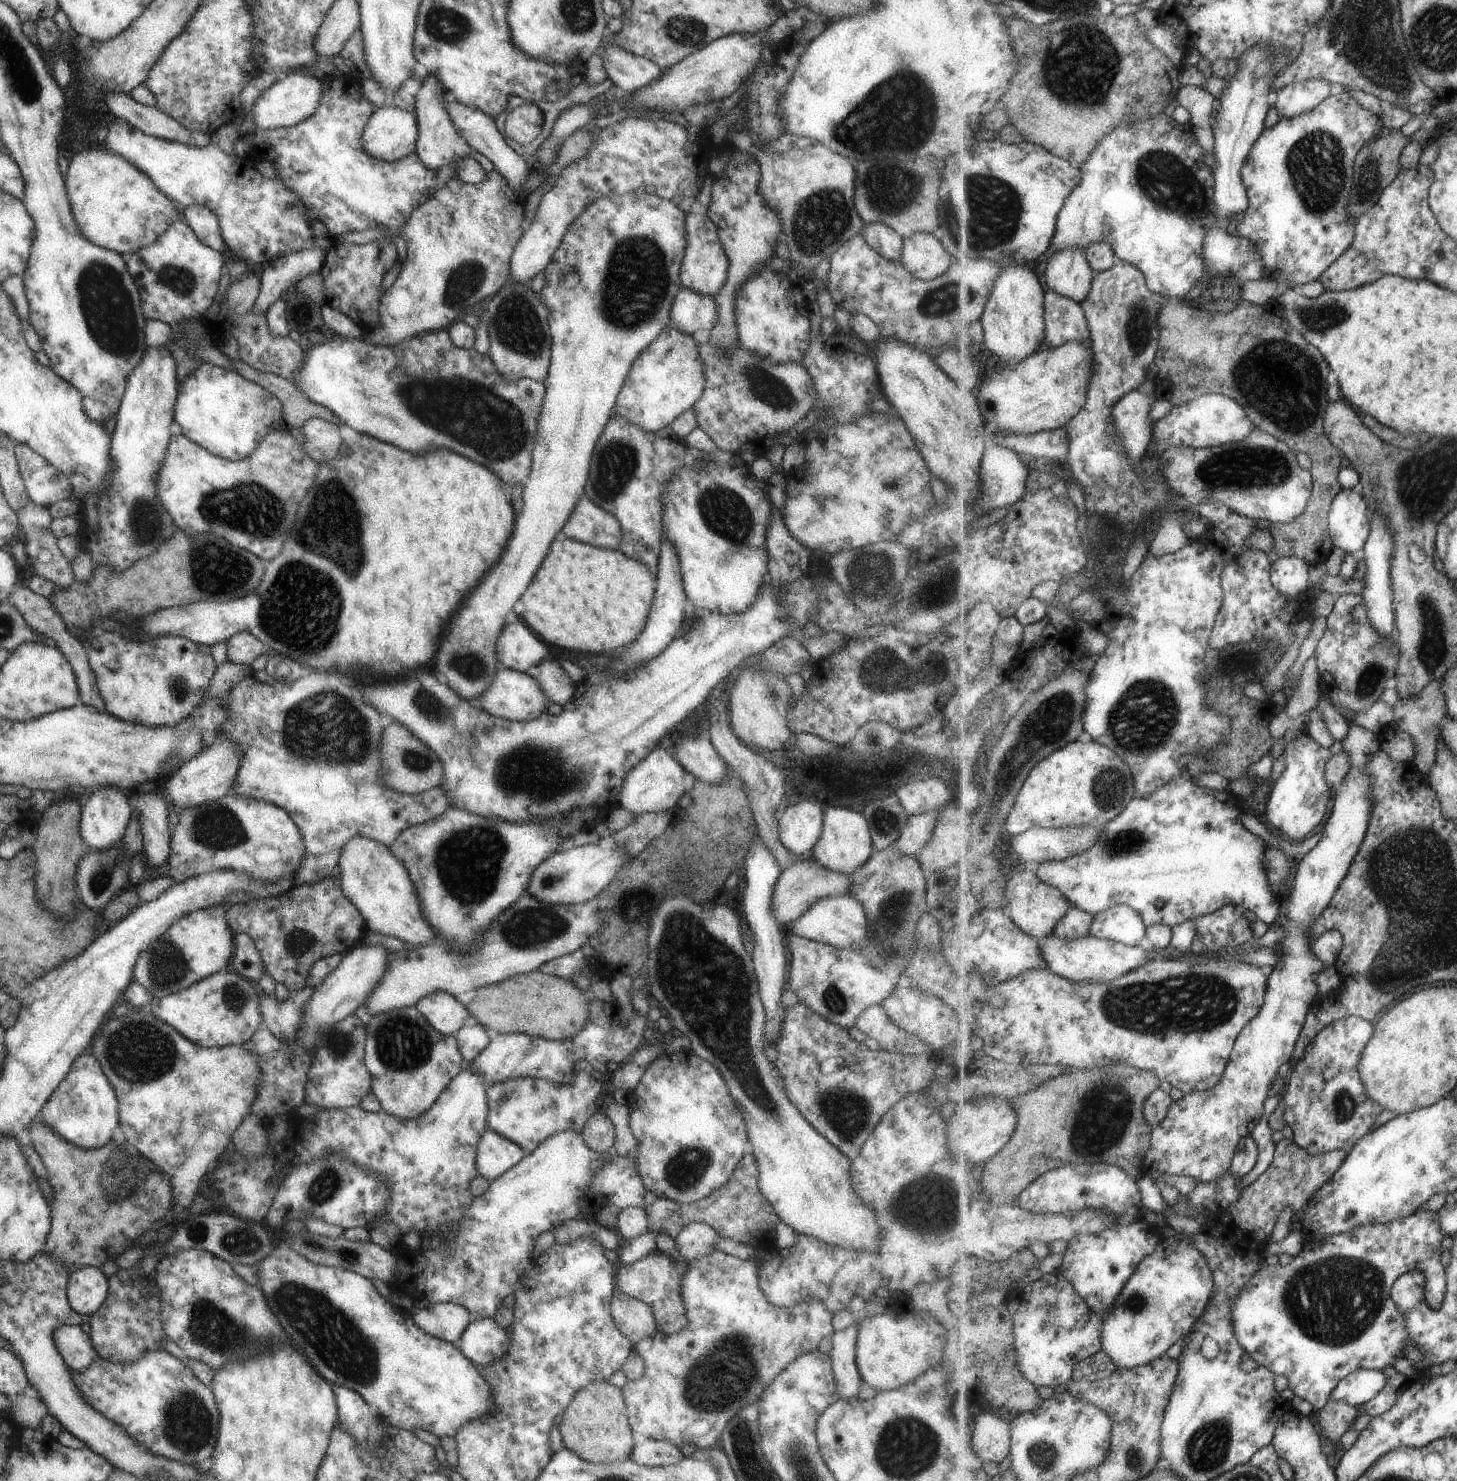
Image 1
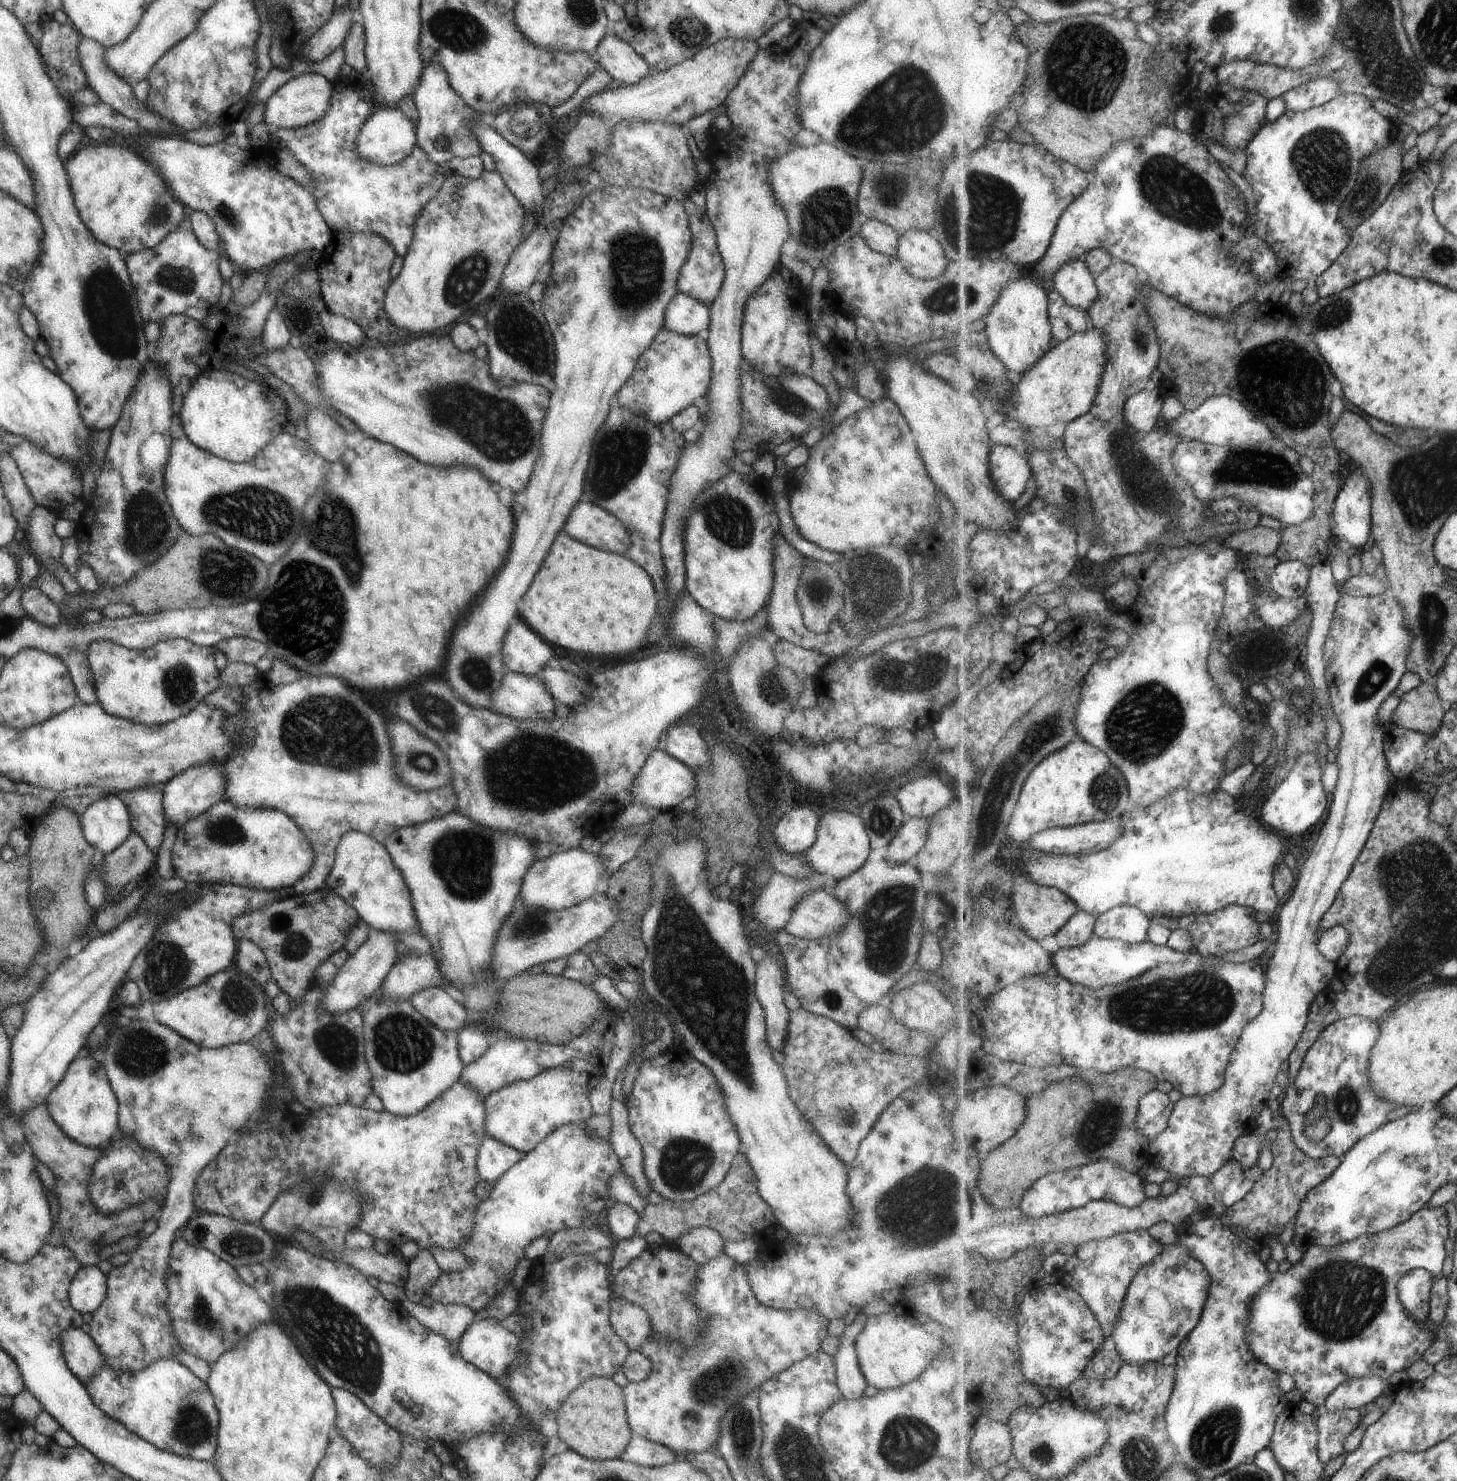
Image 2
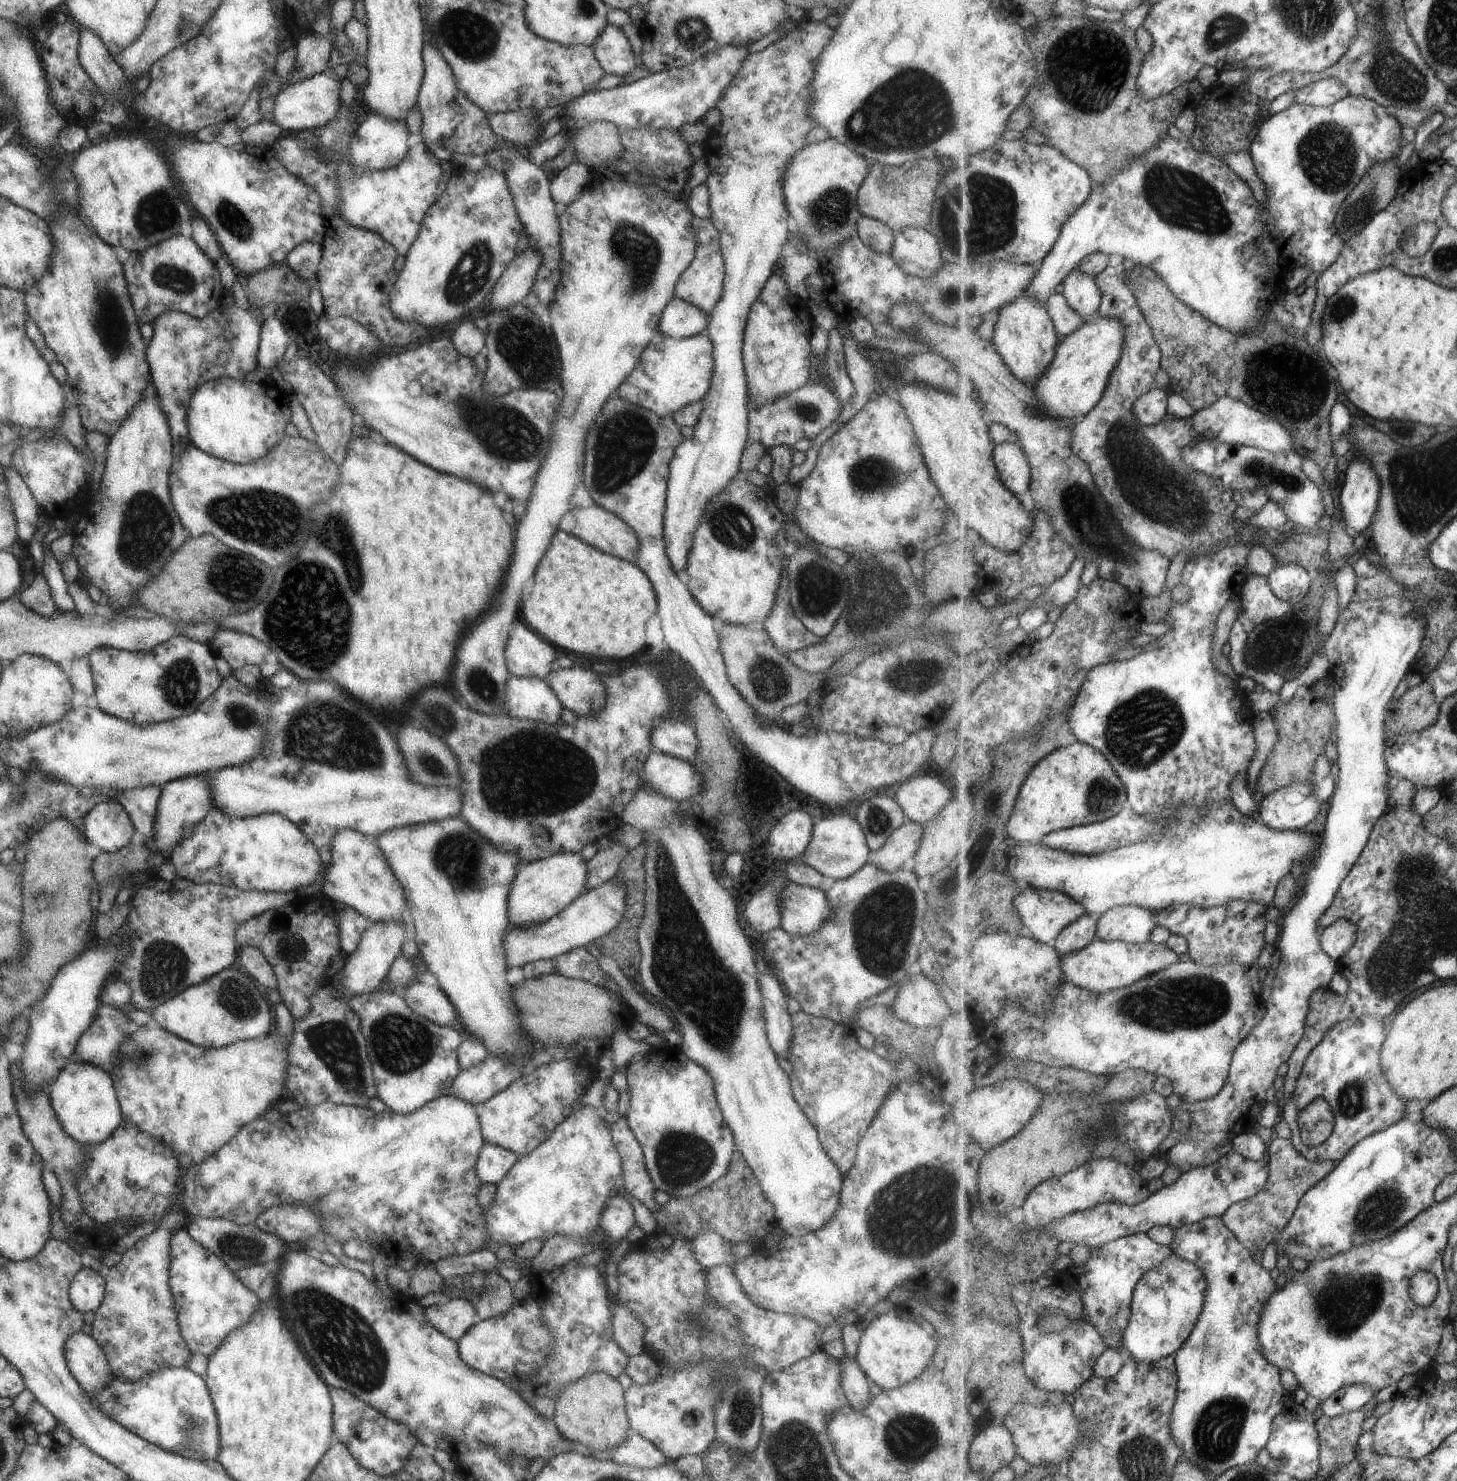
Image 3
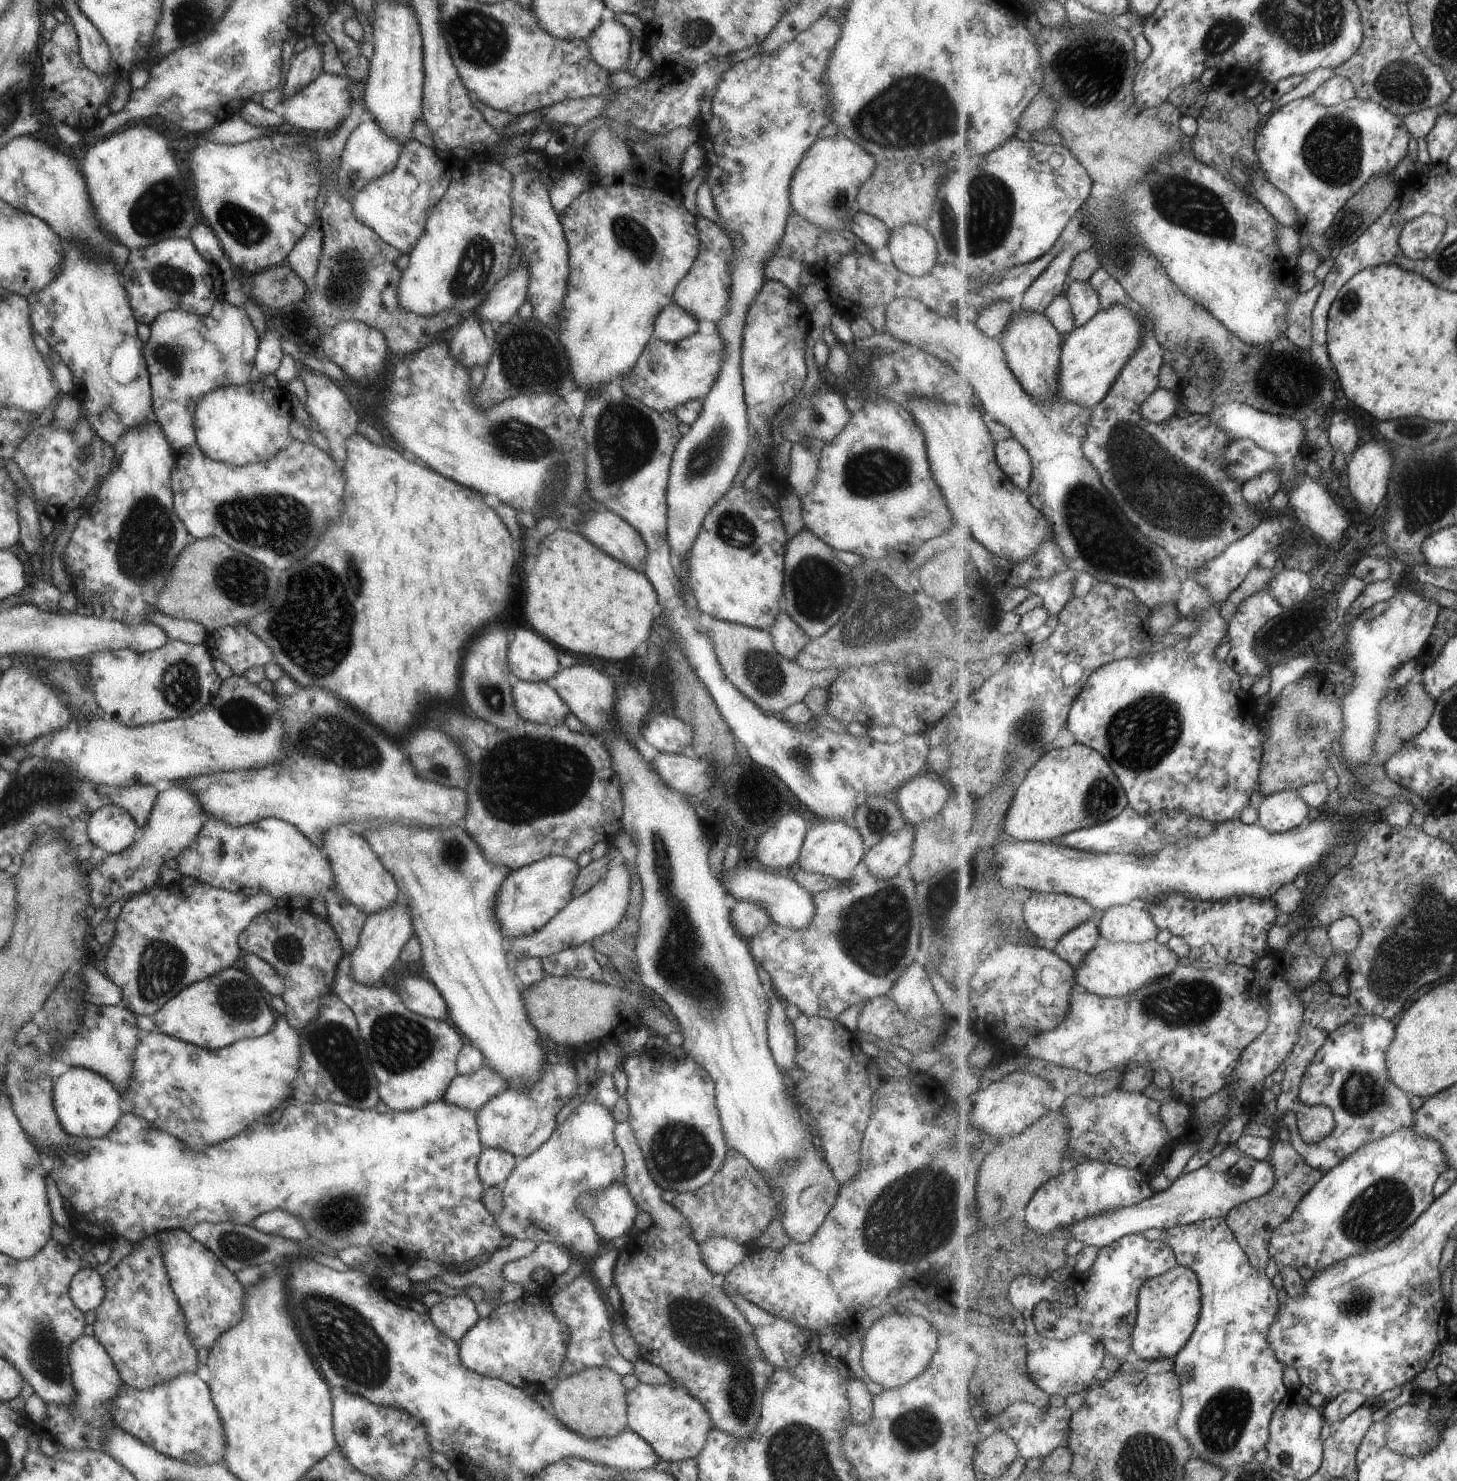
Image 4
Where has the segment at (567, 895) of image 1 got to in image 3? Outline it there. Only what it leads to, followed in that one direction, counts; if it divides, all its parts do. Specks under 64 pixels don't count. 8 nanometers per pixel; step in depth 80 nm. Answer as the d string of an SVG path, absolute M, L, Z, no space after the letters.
M560 852L552 854L551 856L537 859L536 861L524 864L521 869L519 869L515 876L511 879L510 887L507 891L507 898L506 898L506 917L508 926L509 924L514 925L515 927L533 927L548 918L551 918L554 914L557 914L559 911L563 910L564 906L567 906L576 896L579 896L584 890L584 884L586 879L586 862L582 859L582 856L579 853L568 853L568 852Z

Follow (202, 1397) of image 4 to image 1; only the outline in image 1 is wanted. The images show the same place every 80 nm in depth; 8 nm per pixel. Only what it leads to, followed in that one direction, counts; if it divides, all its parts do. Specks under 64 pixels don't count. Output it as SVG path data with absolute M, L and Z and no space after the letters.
M144 1351L137 1360L130 1363L112 1363L97 1356L85 1370L73 1371L68 1368L68 1371L87 1404L150 1453L185 1464L197 1464L211 1456L218 1429L218 1410L214 1396L211 1389L193 1375L191 1369L167 1351Z

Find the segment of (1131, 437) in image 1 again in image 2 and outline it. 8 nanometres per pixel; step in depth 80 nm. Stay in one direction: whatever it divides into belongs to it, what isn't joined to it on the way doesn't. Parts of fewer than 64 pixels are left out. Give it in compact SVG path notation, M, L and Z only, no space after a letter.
M1158 388L1152 391L1135 393L1126 404L1126 419L1140 433L1153 430L1158 424L1163 424L1161 412L1164 405L1159 398Z

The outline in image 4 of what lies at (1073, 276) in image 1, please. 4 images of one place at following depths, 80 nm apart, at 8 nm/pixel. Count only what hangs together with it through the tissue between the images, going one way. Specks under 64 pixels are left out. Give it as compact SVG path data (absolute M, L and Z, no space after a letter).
M1073 281L1066 295L1071 301L1077 327L1085 326L1103 309L1098 290L1089 281Z

